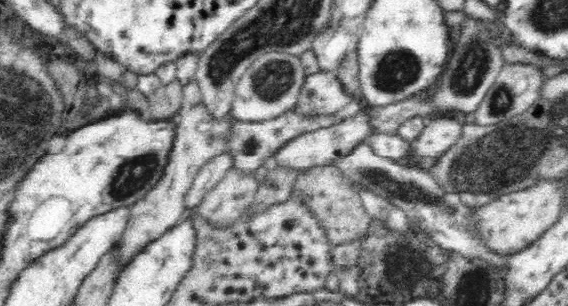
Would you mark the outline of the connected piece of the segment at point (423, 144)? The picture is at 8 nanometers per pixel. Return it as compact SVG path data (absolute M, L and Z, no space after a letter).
M434 119L424 126L411 147L420 157L444 156L461 139L462 125L456 119Z

